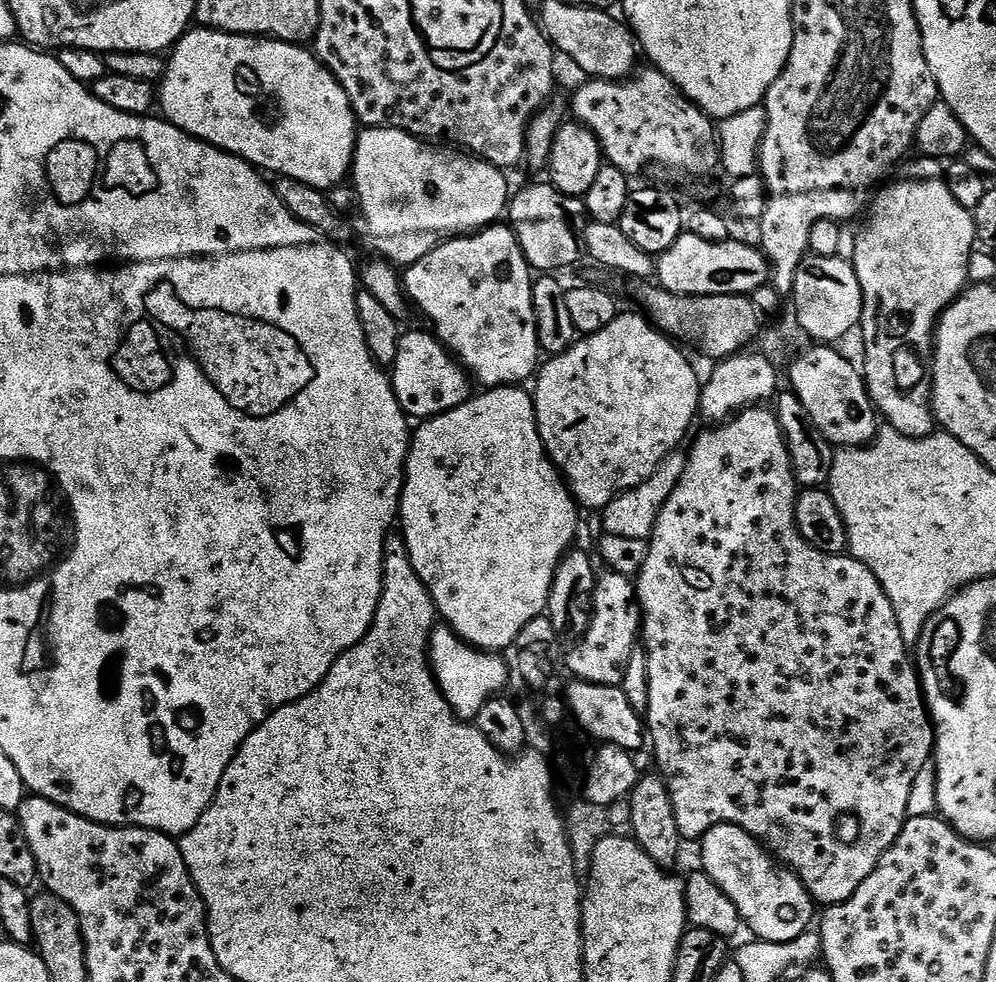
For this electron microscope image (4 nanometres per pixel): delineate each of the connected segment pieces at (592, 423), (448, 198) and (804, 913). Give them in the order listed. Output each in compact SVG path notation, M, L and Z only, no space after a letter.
M621 311L610 326L602 326L589 336L581 335L565 352L551 357L534 380L536 425L544 448L560 469L577 505L583 507L602 510L623 492L645 484L660 463L681 447L684 435L698 420L702 376L684 357L683 350L675 348L680 346L647 316L636 312Z
M365 127L356 138L350 180L354 185L360 215L353 220L352 228L366 249L376 251L373 253L402 268L420 261L445 238L471 234L497 223L505 215L510 203L508 180L504 177L507 175L501 169L487 164L479 156L468 155L460 150L440 146L435 152L432 148L435 147L421 137L397 128Z
M733 824L714 826L699 841L702 870L738 906L741 921L757 940L790 942L809 931L814 901L791 868L777 862L761 841Z

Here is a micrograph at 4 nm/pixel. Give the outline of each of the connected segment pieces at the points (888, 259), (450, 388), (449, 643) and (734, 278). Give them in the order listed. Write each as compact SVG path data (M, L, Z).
M919 159L913 164L903 165L904 173L897 178L896 184L889 188L881 187L875 193L867 213L868 221L856 240L856 249L850 255L864 299L864 315L858 325L859 331L864 331L864 385L877 413L883 419L885 416L888 419L885 421L904 436L930 436L934 431L929 368L934 333L941 313L969 283L968 263L972 260L972 247L978 244L971 211L958 206L954 194L950 194L941 161Z
M428 330L408 333L405 331L399 337L397 357L390 367L390 379L405 416L416 422L454 410L470 396L470 377L464 371L464 365Z
M447 626L433 627L432 636L428 640L428 659L432 673L436 676L436 684L457 716L469 722L475 721L478 710L482 710L488 700L505 691L508 664L502 657L503 655L485 652L482 648L467 644Z
M682 234L665 252L659 253L656 260L659 287L679 296L748 296L770 280L768 259L755 243L752 244L743 244L735 238L707 241L706 238Z

